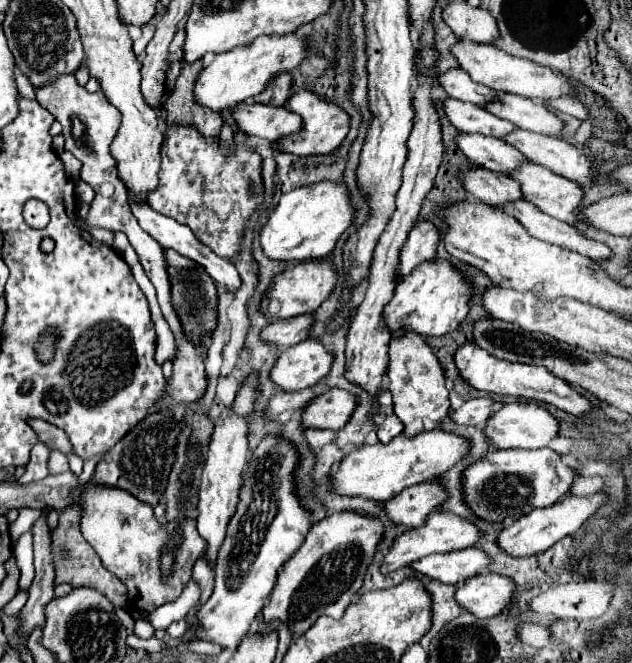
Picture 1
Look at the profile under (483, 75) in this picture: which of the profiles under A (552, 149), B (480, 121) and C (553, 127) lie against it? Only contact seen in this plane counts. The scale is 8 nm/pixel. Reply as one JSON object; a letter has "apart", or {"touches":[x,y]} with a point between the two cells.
{"A":"apart","B":"apart","C":{"touches":[522,95]}}

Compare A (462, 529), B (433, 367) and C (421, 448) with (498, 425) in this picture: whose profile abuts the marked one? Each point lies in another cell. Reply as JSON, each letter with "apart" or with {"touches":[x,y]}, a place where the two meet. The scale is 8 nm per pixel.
{"A":"apart","B":"apart","C":"apart"}

